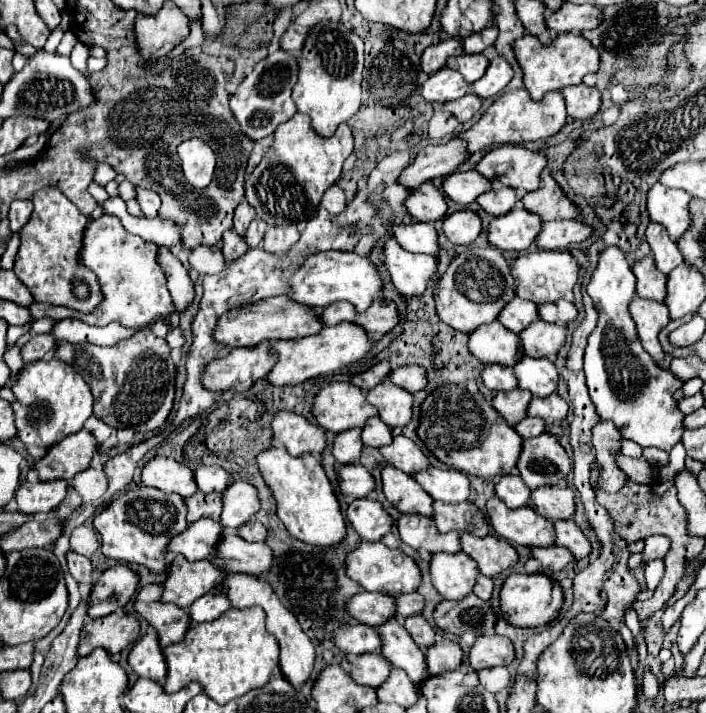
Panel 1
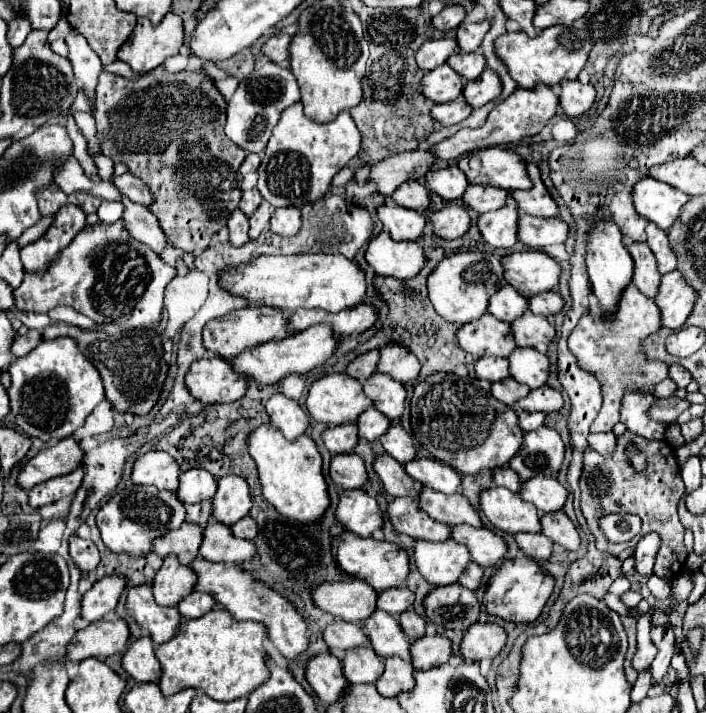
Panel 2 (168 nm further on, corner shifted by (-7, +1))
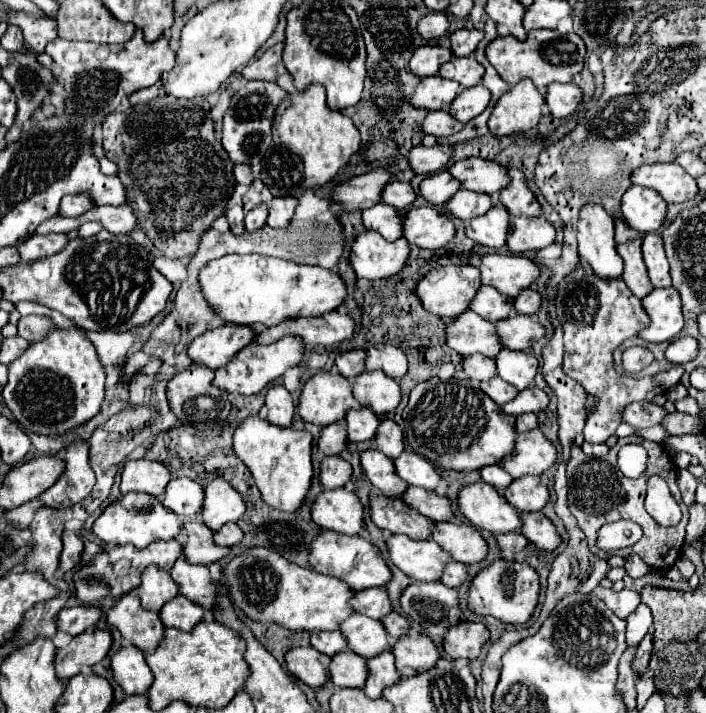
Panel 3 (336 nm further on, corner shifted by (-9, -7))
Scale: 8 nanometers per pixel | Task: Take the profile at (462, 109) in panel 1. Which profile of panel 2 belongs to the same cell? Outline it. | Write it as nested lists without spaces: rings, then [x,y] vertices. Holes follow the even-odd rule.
[[[466,100],[434,104],[434,108],[432,108],[432,118],[436,122],[440,122],[442,126],[458,124],[458,122],[466,120],[470,114],[472,114],[472,108],[470,108],[470,104],[466,104]]]

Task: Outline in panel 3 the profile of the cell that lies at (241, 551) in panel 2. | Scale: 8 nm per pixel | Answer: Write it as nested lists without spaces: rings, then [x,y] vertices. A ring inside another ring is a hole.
[[[200,520],[194,522],[184,522],[182,532],[186,534],[186,544],[184,544],[184,558],[192,564],[210,564],[216,560],[222,560],[228,556],[228,548],[214,544],[212,540],[212,530],[208,530],[206,524]]]

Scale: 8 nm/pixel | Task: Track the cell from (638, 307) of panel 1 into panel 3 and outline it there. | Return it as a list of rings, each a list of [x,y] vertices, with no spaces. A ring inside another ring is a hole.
[[[580,262],[560,284],[556,296],[556,316],[564,328],[564,374],[584,386],[586,392],[598,398],[598,408],[586,420],[584,438],[588,442],[604,442],[620,426],[620,410],[634,400],[652,400],[658,394],[666,394],[682,378],[682,368],[660,372],[652,378],[636,380],[626,374],[618,374],[612,366],[612,352],[626,340],[648,326],[648,314],[640,300],[632,296],[622,278],[604,280]]]

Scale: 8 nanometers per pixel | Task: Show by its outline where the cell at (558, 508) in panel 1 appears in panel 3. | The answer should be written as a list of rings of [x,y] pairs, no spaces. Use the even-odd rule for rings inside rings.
[[[540,476],[514,478],[502,494],[518,512],[538,512],[550,498],[548,486]]]

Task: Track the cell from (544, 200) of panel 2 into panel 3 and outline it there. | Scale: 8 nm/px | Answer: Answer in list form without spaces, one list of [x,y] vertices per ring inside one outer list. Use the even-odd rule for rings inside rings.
[[[518,168],[508,170],[510,184],[508,188],[502,188],[500,202],[512,216],[540,216],[540,204],[536,202],[534,194],[530,192],[524,174]]]

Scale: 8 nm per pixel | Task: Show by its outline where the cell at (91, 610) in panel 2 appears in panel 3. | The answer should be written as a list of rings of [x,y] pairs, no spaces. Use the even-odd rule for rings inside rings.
[[[74,606],[74,608],[62,608],[56,616],[56,630],[76,636],[84,630],[92,628],[100,618],[100,610],[94,606]]]

